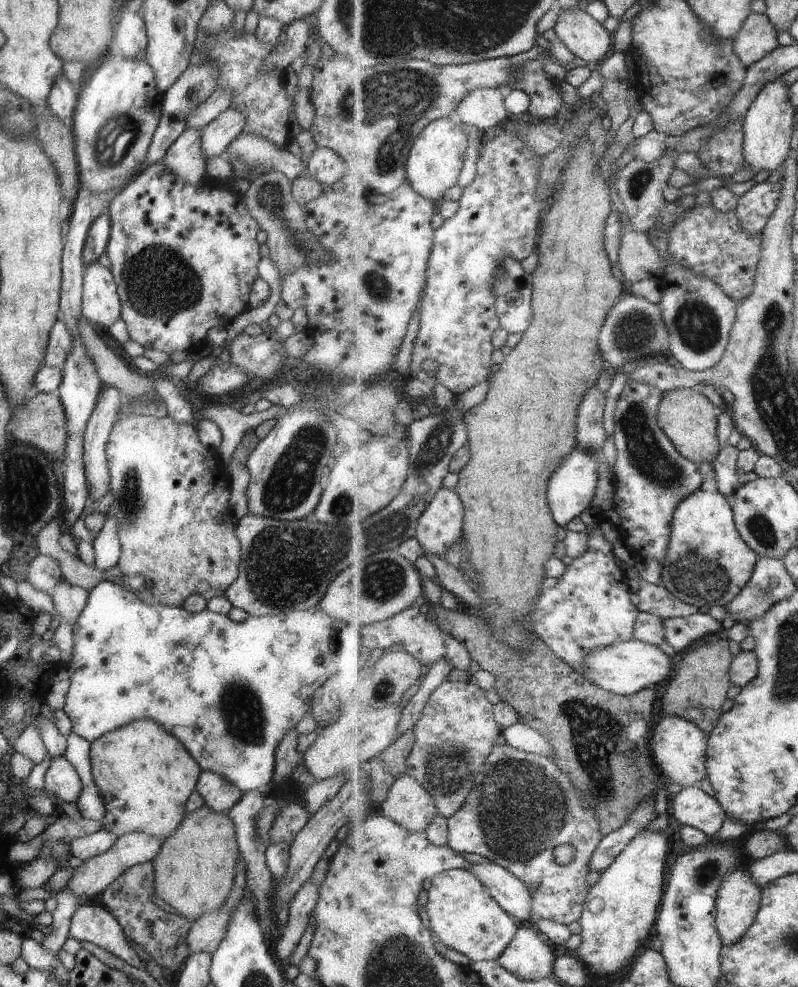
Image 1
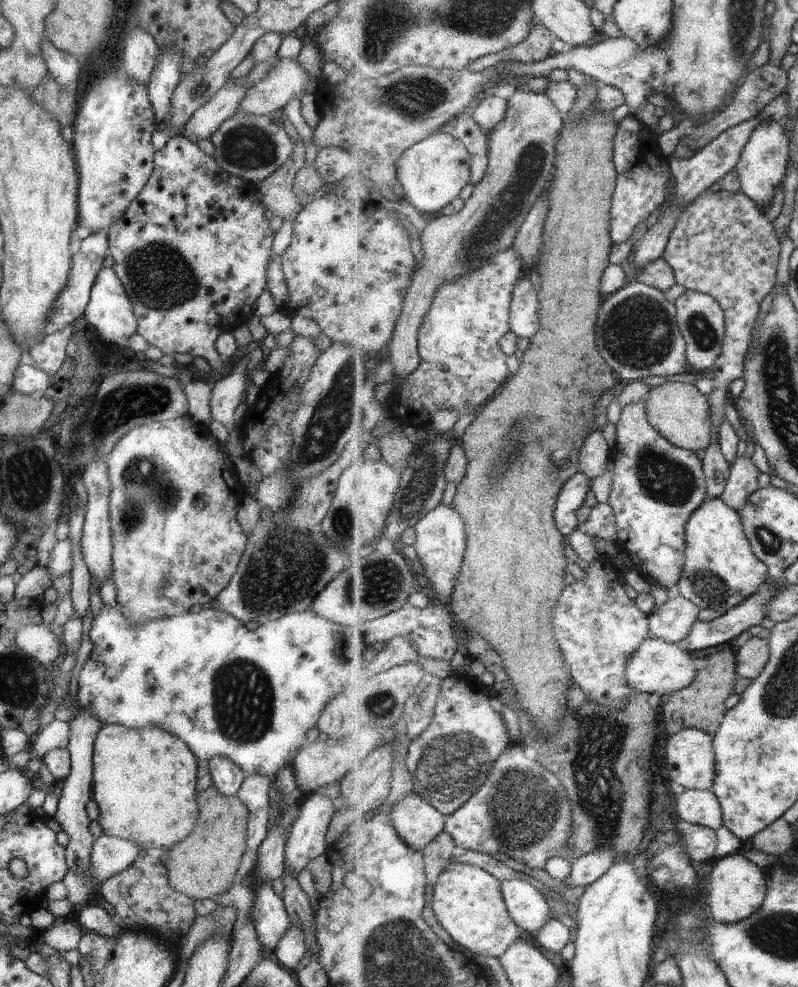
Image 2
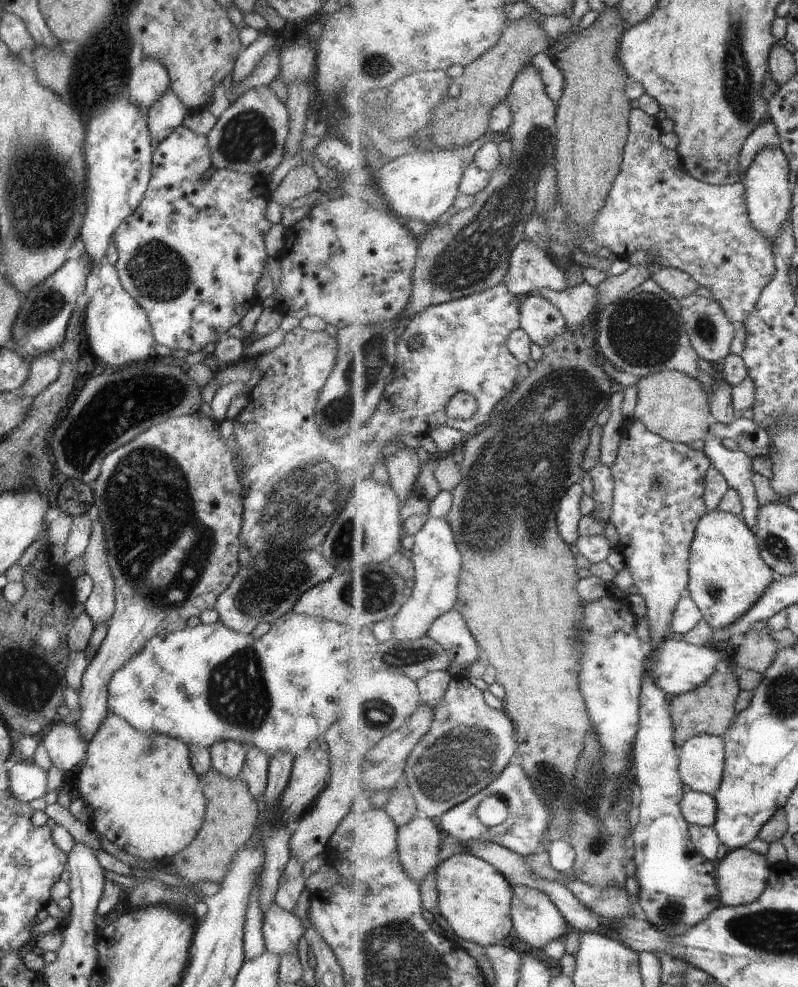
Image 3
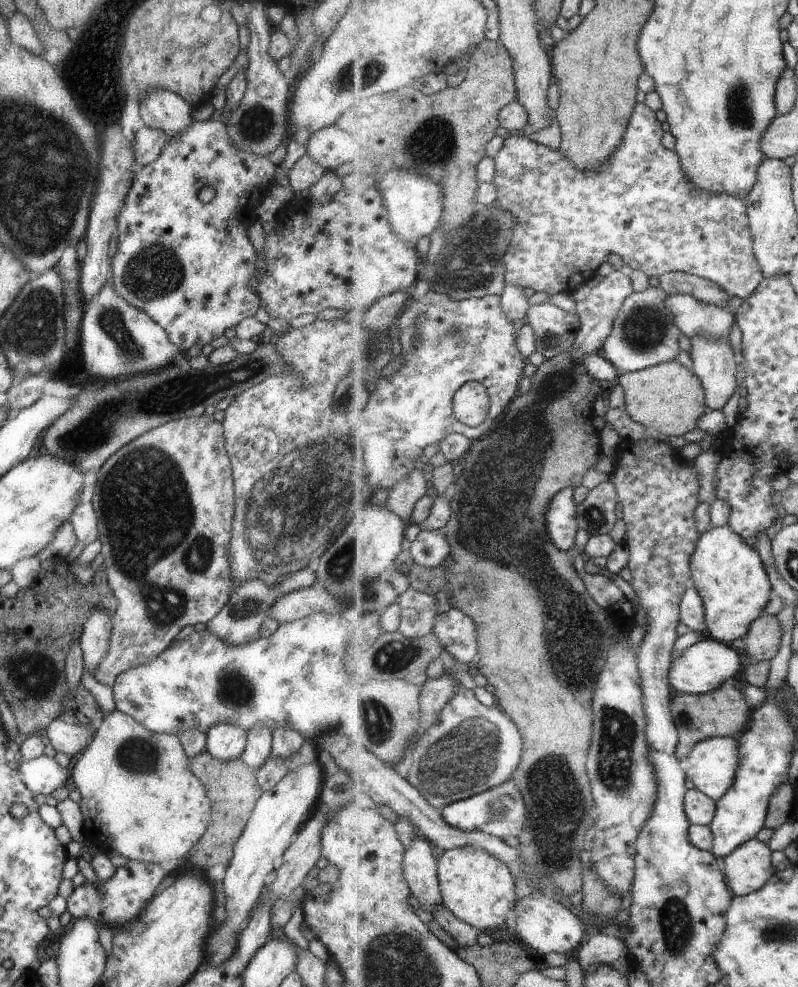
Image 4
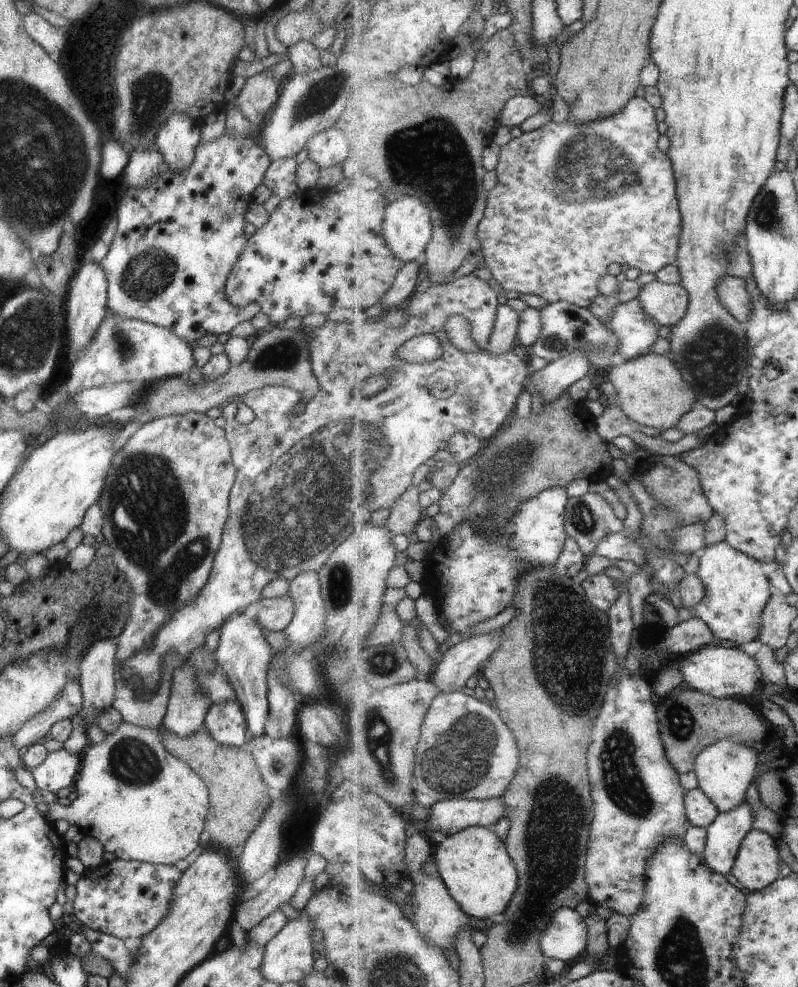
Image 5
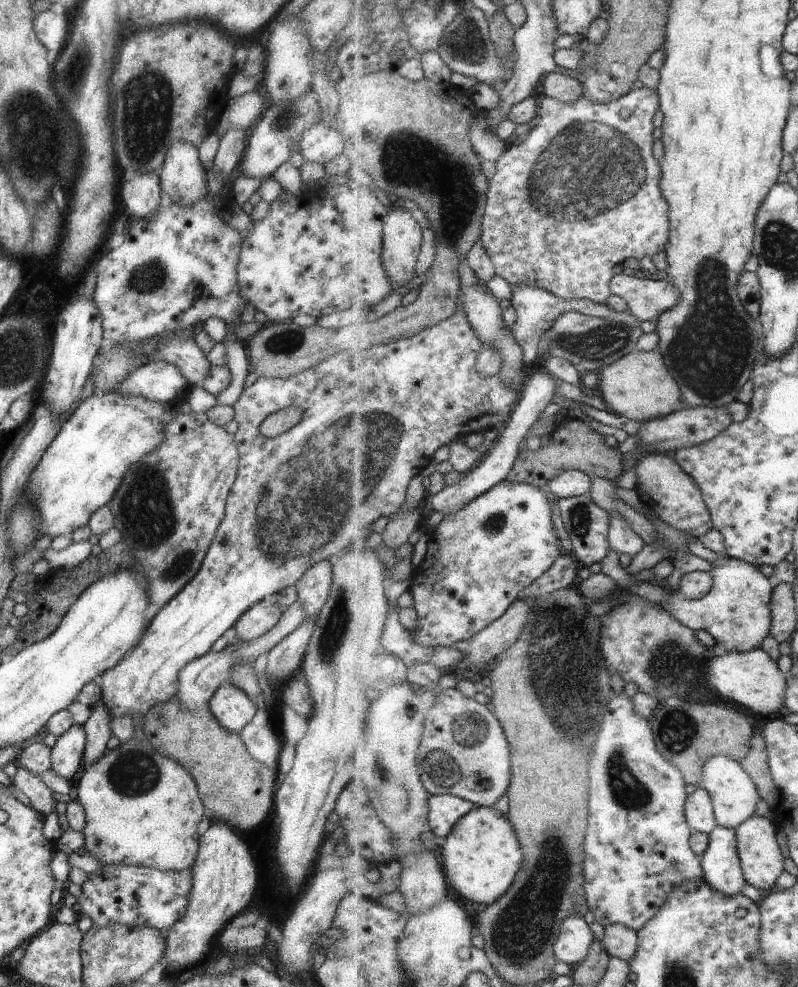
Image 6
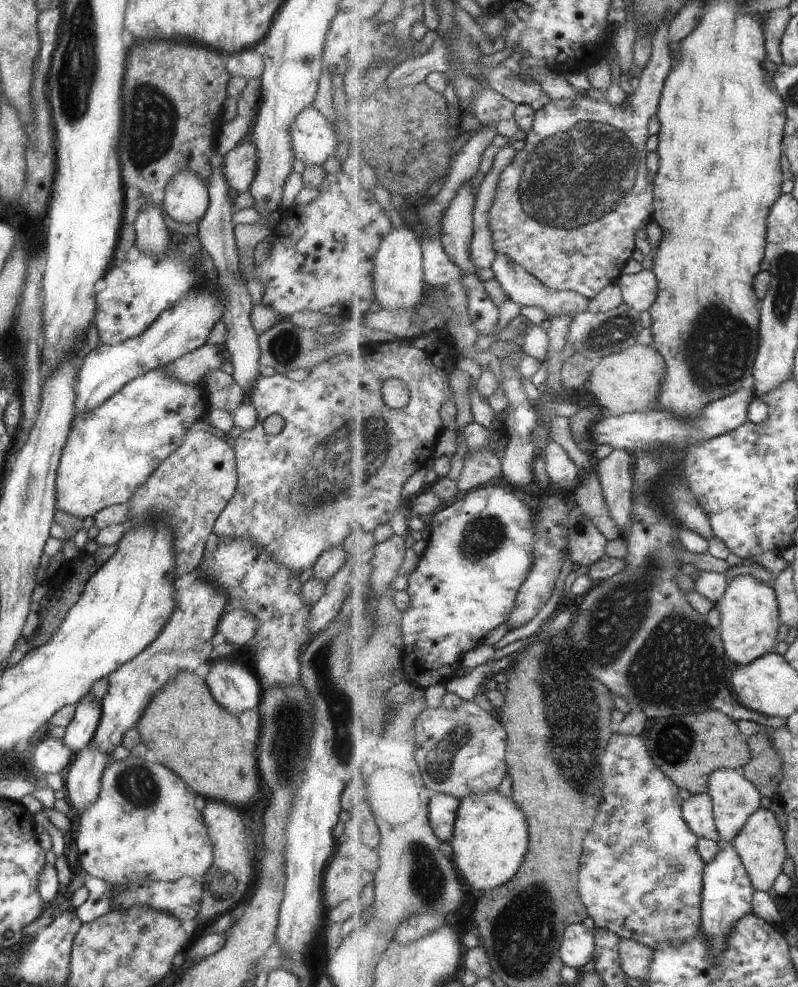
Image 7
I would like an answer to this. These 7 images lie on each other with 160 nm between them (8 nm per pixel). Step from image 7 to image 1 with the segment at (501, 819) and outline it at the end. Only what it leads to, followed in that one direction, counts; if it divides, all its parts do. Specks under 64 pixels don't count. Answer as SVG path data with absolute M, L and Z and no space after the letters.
M450 869L449 871L440 873L438 876L432 878L432 885L428 890L427 904L425 906L426 912L429 916L430 925L432 931L436 934L441 943L445 944L450 949L454 949L457 953L465 955L469 958L470 961L491 961L498 960L510 947L511 942L515 939L515 936L518 935L520 928L520 923L516 921L514 917L511 917L497 901L494 900L494 897L491 896L490 892L486 888L486 885L469 869Z

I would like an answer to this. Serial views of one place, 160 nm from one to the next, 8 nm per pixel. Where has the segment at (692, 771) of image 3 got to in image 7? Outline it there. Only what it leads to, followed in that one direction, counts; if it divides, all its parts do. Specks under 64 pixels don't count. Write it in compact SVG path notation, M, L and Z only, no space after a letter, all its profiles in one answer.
M721 768L713 772L710 777L710 790L708 795L714 801L714 816L716 826L725 842L734 842L735 836L743 831L747 822L760 810L762 793L759 788L748 780L741 770Z

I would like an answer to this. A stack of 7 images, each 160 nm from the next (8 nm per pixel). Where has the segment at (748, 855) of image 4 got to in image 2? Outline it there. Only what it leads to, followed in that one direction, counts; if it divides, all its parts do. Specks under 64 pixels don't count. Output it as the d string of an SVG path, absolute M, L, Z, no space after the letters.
M743 852L718 860L706 878L704 885L705 901L710 916L723 924L743 922L763 907L767 897L766 874L743 856Z

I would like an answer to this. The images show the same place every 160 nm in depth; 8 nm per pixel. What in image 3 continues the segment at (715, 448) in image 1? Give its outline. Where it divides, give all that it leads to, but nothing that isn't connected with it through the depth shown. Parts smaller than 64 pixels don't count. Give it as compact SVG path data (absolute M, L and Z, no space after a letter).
M667 371L640 378L635 386L638 394L635 417L643 420L651 432L683 444L708 438L712 424L710 398L699 380L678 371Z

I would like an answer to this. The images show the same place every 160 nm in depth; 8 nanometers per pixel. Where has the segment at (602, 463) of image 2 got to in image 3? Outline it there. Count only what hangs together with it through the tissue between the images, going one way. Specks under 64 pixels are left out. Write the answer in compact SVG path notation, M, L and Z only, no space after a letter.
M599 462L590 470L591 480L594 484L592 498L595 500L595 510L593 516L597 522L608 524L613 516L613 492L615 482L609 466Z

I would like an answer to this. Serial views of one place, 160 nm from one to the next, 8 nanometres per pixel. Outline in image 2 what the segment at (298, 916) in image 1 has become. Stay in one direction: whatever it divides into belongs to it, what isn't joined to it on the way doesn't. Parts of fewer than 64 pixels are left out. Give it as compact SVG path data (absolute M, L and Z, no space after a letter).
M290 922L289 928L279 938L279 943L273 948L276 961L283 969L294 969L306 952L303 930Z

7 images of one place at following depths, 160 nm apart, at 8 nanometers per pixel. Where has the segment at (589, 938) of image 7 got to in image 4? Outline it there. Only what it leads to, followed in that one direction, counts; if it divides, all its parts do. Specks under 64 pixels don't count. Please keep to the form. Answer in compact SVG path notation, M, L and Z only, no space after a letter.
M533 890L532 893L518 900L514 910L516 917L515 932L523 944L534 948L541 955L561 953L570 957L574 955L586 939L586 928L577 915L563 903Z

